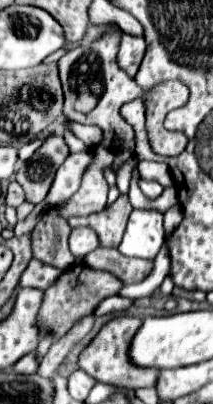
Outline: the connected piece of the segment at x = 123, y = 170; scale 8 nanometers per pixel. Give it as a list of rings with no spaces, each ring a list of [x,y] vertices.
[[[134,156],[125,162],[116,173],[116,184],[121,194],[127,194],[129,190],[129,183],[131,180],[131,172],[133,166],[139,163],[139,159]]]

